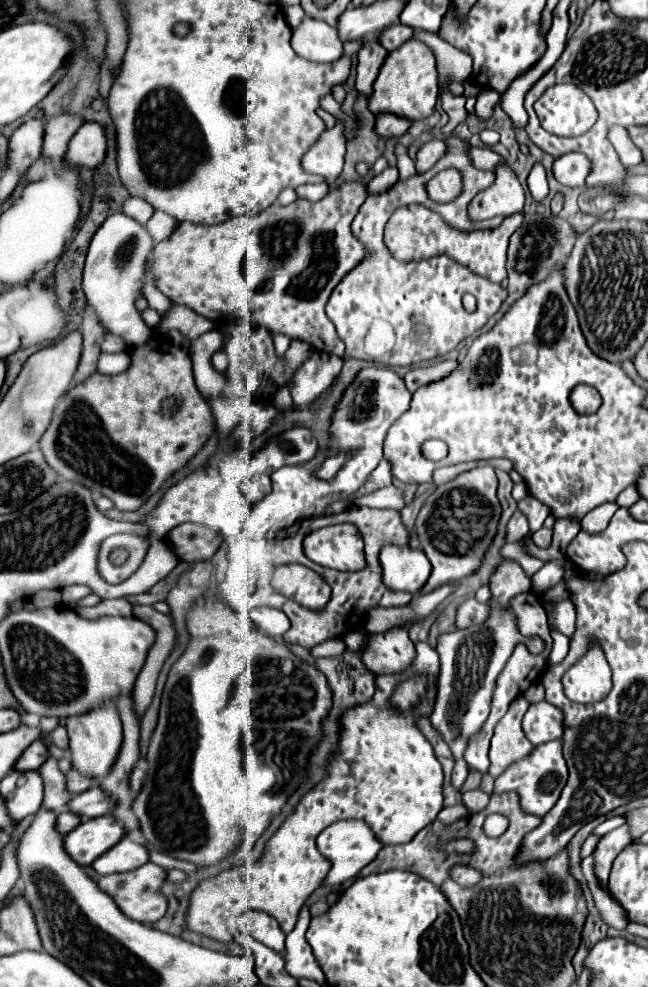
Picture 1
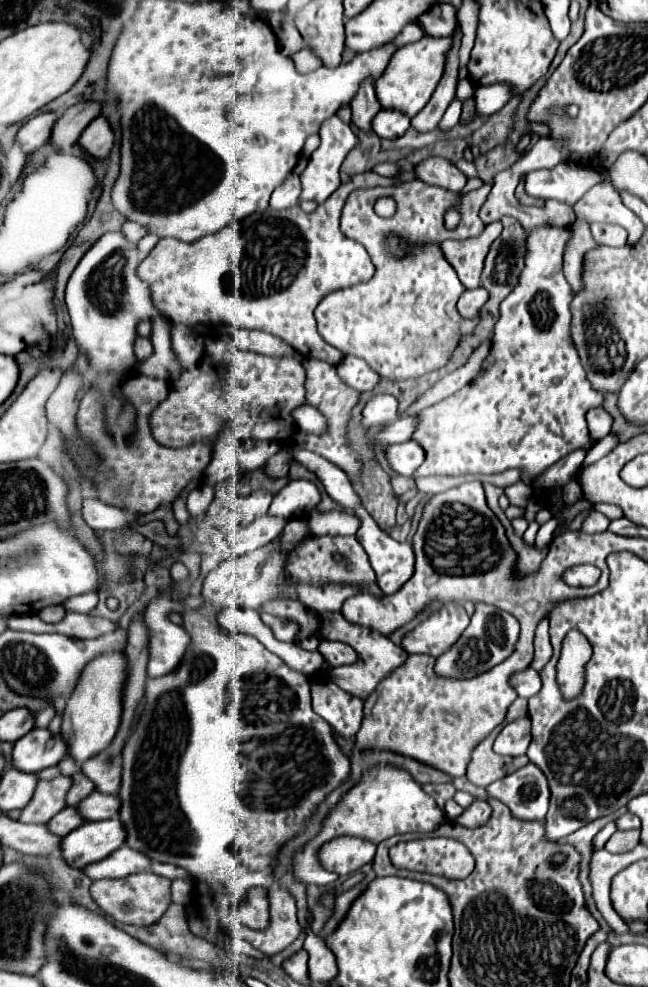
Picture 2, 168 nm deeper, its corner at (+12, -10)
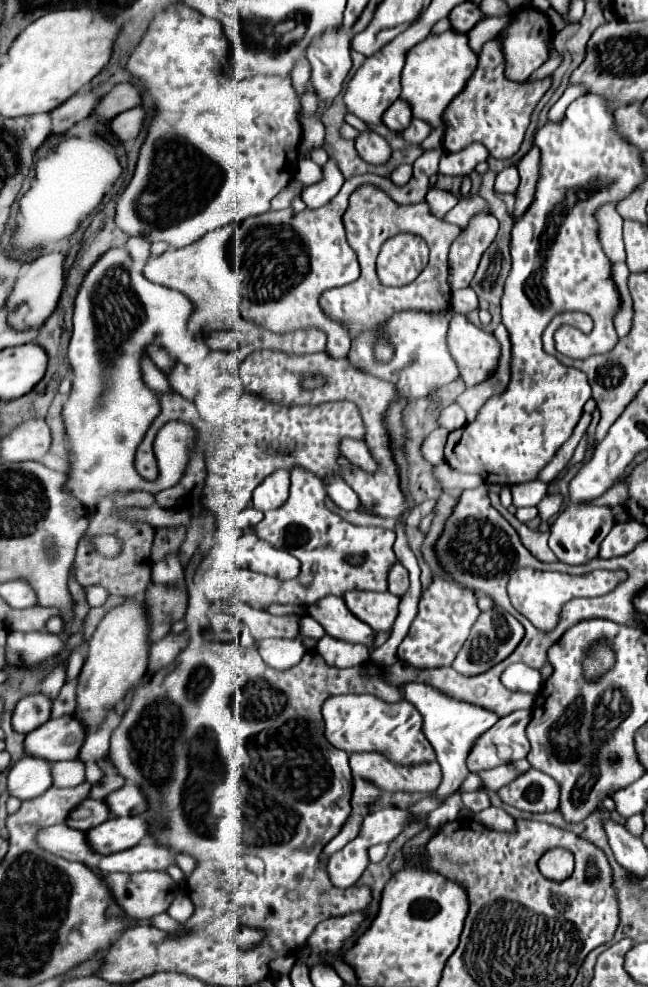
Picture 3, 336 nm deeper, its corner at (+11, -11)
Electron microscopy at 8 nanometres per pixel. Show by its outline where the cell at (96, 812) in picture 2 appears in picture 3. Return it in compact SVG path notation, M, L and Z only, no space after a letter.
M126 783L124 787L112 791L104 801L114 817L140 815L146 811L146 799L142 799L142 791L138 791L134 783Z

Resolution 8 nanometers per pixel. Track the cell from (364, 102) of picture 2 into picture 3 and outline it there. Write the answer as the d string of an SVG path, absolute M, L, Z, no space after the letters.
M366 129L362 131L358 137L356 137L356 151L358 155L366 161L366 163L372 163L372 165L380 165L380 163L386 163L392 149L390 145L386 143L384 137L380 137L376 131L372 129Z

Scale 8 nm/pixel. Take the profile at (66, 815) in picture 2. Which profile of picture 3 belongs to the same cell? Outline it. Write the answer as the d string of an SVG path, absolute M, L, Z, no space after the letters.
M86 799L82 801L78 807L74 807L66 819L66 825L72 829L80 829L80 831L88 831L96 825L100 825L102 821L106 821L110 817L110 811L106 811L106 803L102 801L94 801L94 799Z

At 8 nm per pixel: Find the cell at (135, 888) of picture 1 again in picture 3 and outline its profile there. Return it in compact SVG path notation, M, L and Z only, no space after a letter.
M166 871L146 873L108 873L106 885L110 887L120 909L136 921L152 919L164 913L176 897L178 885Z

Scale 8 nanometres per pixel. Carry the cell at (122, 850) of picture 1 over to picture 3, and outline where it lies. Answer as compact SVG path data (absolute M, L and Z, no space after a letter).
M142 841L126 851L112 853L100 859L98 869L106 873L140 873L140 871L164 871L172 863L172 851L158 847L154 841Z

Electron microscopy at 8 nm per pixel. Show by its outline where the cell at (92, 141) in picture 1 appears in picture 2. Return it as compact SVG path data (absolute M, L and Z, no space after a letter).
M99 116L95 118L87 128L85 132L81 134L79 138L79 144L95 158L105 158L113 144L115 144L115 134L111 130L111 124L105 116Z

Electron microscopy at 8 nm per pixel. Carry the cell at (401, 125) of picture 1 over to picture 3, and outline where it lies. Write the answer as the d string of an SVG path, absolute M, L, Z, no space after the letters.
M398 99L394 105L388 107L388 111L382 115L382 123L392 131L404 131L410 125L412 111L410 105L402 99Z

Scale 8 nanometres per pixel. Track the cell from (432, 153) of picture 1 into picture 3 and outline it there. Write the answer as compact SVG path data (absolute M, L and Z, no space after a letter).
M430 187L428 195L426 195L426 203L430 203L430 209L434 211L436 217L442 217L442 215L446 215L446 211L450 211L458 203L458 197L452 191Z

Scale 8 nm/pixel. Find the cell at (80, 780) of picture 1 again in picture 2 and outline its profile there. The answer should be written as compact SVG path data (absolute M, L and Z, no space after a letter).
M83 772L75 774L75 776L73 776L73 788L71 788L69 794L67 794L67 804L69 804L69 806L77 806L77 804L79 804L85 796L89 796L93 790L95 790L95 784L93 784Z

